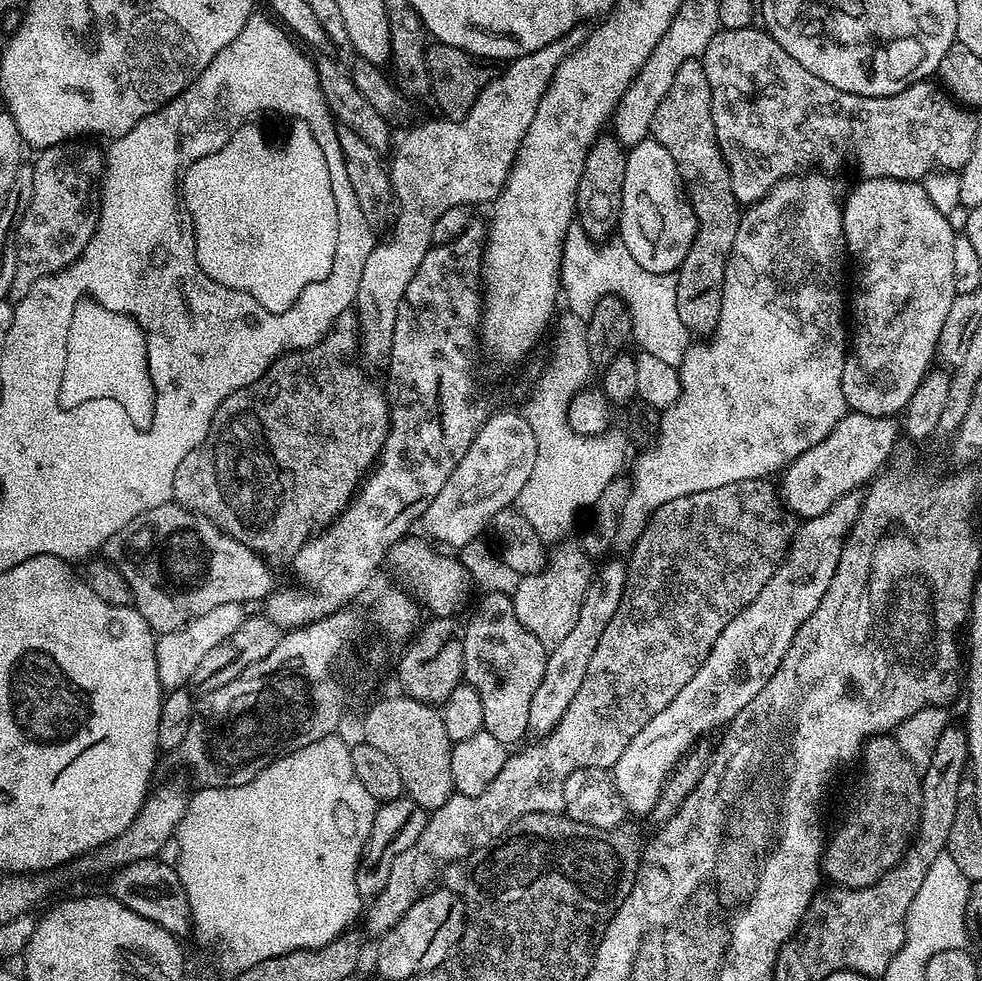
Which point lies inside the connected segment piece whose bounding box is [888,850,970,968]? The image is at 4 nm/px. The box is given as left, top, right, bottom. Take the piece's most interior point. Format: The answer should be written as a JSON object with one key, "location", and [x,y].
{"location":[935,922]}

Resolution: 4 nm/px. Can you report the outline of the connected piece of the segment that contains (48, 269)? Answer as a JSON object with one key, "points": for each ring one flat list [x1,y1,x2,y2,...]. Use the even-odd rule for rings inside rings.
{"points":[[65,142,43,149,34,160,34,194,16,231,18,270,14,270,11,299,18,302,34,282,54,276,86,250,100,220,100,197,106,156,92,142]]}

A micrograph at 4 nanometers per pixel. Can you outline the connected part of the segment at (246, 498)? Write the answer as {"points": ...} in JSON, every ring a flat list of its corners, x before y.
{"points":[[349,310,338,314,338,318,332,323,332,328,323,340,319,340,314,346,301,348,299,352,285,352,278,357,271,366,250,386,242,390,234,390,222,406,214,414,210,422,210,430,206,438,190,455,184,459,182,466,174,474,173,495,184,494,180,486,190,480,198,480,204,484,204,509,199,515,206,517,210,522,214,522,218,527,224,529,230,538,234,538,240,544,245,544,250,550,254,550,258,555,264,557,269,562,276,560,288,560,291,556,296,556,300,552,300,547,308,539,315,537,317,533,328,527,337,516,343,512,346,505,351,502,360,487,366,473,380,459,380,451,384,448,384,440,388,437,388,413,386,411,386,392,372,380,364,377,365,369,358,363,358,353,360,351,360,323,355,311]]}

